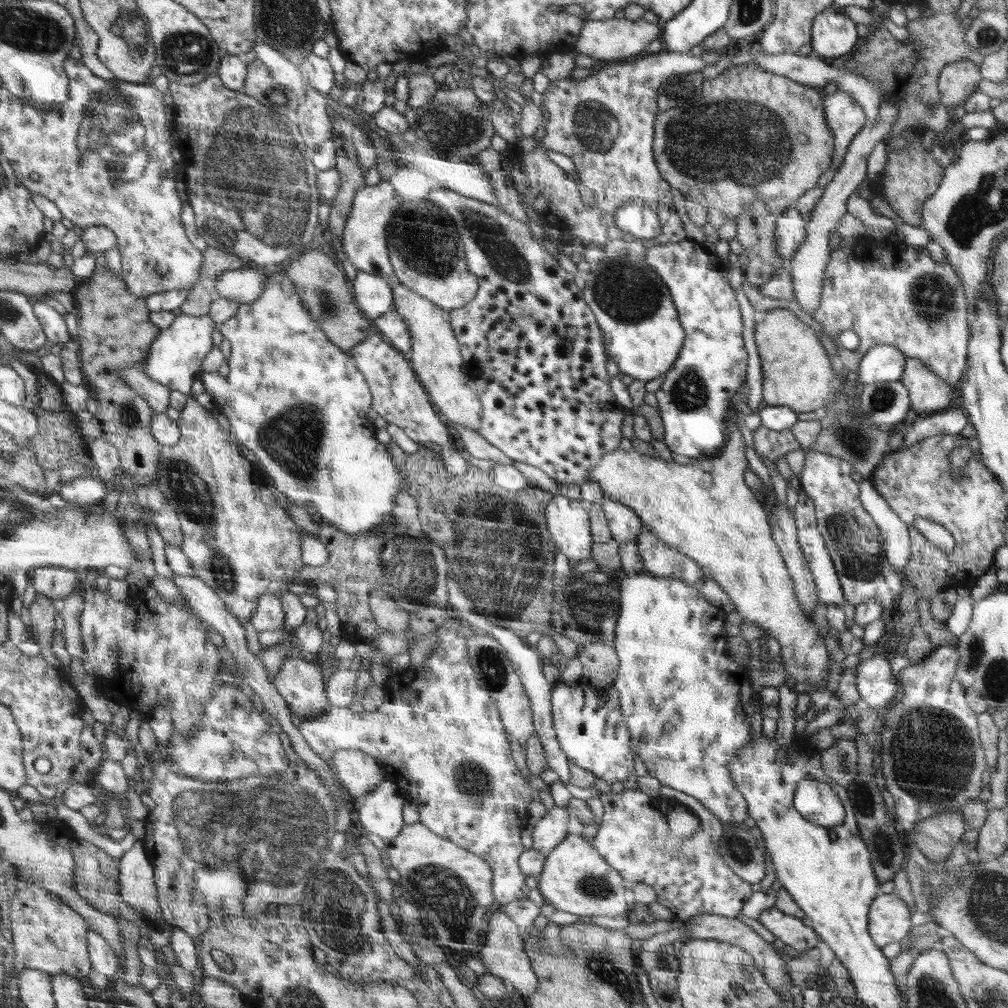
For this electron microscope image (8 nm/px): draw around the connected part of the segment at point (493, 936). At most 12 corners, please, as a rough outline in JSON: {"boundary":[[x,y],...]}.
{"boundary":[[501,910],[479,958],[525,998],[537,974],[514,921]]}

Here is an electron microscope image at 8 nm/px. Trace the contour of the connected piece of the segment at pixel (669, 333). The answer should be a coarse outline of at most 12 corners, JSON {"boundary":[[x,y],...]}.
{"boundary":[[644,262],[583,274],[608,358],[636,380],[668,373],[684,329]]}

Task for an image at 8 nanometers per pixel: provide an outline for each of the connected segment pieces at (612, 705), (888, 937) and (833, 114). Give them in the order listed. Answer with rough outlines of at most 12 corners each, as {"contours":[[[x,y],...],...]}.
{"contours":[[[614,686],[552,689],[562,752],[612,784],[636,745]],[[892,893],[869,910],[873,941],[883,947],[912,928],[908,906]],[[838,91],[826,98],[826,122],[834,132],[832,169],[840,168],[865,126],[857,100]]]}

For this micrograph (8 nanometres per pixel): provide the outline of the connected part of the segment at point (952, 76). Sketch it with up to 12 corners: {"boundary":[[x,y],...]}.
{"boundary":[[967,58],[946,65],[937,86],[951,109],[980,89],[980,66]]}

